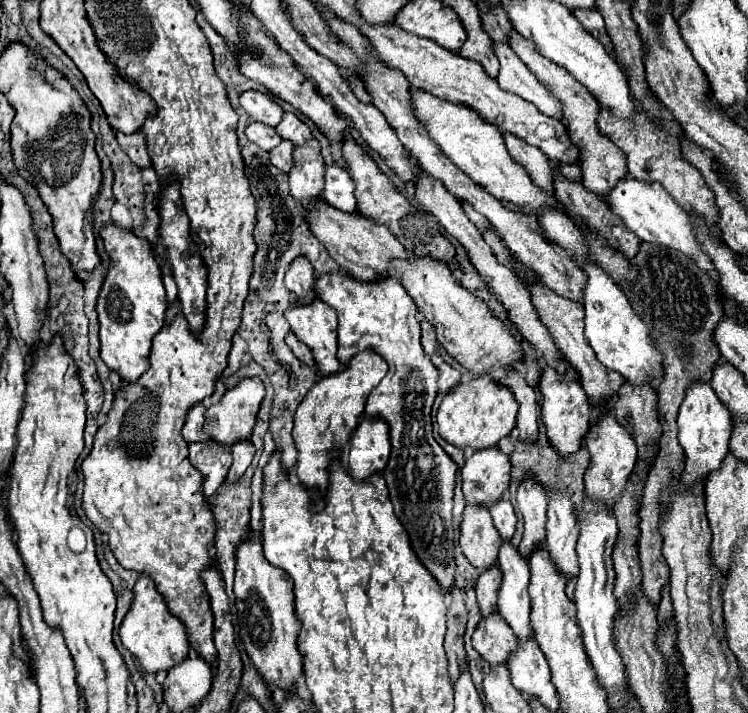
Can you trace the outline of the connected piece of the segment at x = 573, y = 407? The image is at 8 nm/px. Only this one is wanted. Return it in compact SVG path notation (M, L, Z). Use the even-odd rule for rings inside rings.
M569 364L565 374L559 374L553 366L543 366L541 368L541 380L539 380L539 392L543 394L543 404L541 404L541 418L547 428L549 442L561 456L575 452L577 446L581 446L581 436L585 436L585 428L589 428L589 416L593 414L591 404L587 400L587 394L581 386L579 372Z

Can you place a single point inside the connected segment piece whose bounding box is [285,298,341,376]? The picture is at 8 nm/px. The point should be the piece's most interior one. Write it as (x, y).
(315, 324)

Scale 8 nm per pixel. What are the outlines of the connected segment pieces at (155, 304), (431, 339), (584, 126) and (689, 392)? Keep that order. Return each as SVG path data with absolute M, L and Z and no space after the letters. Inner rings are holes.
M115 224L105 226L101 230L101 238L111 256L111 266L97 300L101 360L109 370L117 372L123 382L133 382L149 368L151 340L165 324L167 298L161 282L161 268L145 238L125 232Z
M423 320L423 326L421 326L421 342L427 356L433 356L437 352L437 336L433 326L427 320Z
M513 32L513 44L511 48L515 50L515 54L531 68L531 72L545 80L545 84L549 84L553 88L553 92L557 92L557 96L561 96L561 102L565 104L565 118L567 118L567 132L569 138L581 148L581 168L583 168L583 186L589 188L595 194L605 194L605 188L613 188L613 184L617 182L617 176L627 176L627 168L625 168L625 158L619 152L619 148L599 130L597 118L601 114L601 106L597 104L597 100L593 100L593 96L589 96L587 88L583 84L579 84L565 68L553 64L551 60L545 60L535 44L531 40L525 40L523 36Z
M693 380L685 388L685 398L677 416L679 424L679 444L685 452L685 472L683 480L687 484L693 484L695 480L707 480L709 472L717 470L729 450L729 438L731 438L731 414L729 408L719 400L715 390L709 382ZM707 468L707 470L703 470Z

